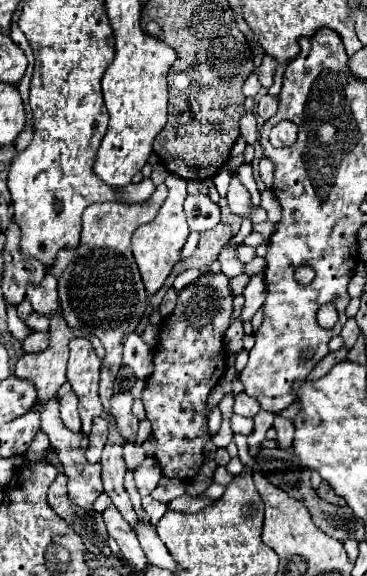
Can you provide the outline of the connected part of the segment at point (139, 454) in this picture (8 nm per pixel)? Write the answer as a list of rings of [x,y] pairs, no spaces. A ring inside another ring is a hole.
[[[125,445],[123,447],[123,459],[125,459],[125,465],[129,471],[135,471],[143,459],[145,459],[145,451],[141,447],[133,447],[133,445]]]

